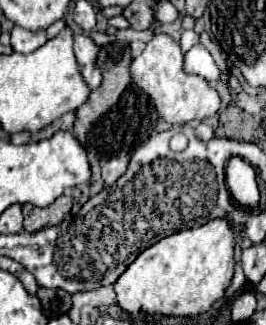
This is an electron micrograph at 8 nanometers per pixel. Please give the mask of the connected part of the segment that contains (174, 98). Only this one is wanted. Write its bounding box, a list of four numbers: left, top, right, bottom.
[131,33,221,125]

